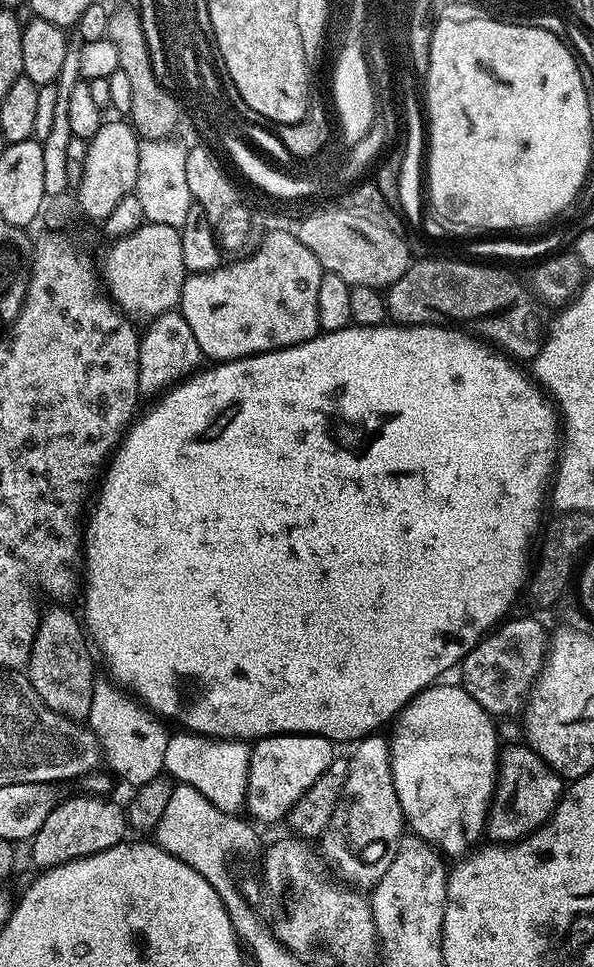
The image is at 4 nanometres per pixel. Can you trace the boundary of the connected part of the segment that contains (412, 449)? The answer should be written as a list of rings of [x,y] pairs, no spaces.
[[[385,322],[385,323],[383,323],[383,324],[379,324],[379,325],[378,325],[378,326],[366,326],[366,327],[365,327],[365,328],[361,328],[361,327],[359,327],[359,326],[352,326],[352,327],[349,327],[349,328],[343,328],[343,329],[342,329],[342,330],[338,330],[338,331],[337,331],[337,332],[336,332],[336,333],[334,333],[334,336],[335,336],[335,338],[317,338],[317,339],[314,339],[314,340],[307,340],[307,341],[306,341],[306,342],[302,342],[302,343],[301,343],[301,344],[299,344],[299,345],[298,345],[298,346],[294,346],[294,347],[293,347],[293,348],[280,348],[280,349],[279,349],[279,350],[278,350],[278,351],[277,351],[277,352],[260,352],[260,353],[259,353],[259,354],[257,354],[257,356],[244,356],[244,357],[242,357],[242,358],[241,358],[241,360],[225,360],[225,361],[223,361],[223,362],[216,362],[216,363],[213,363],[213,364],[212,364],[212,365],[211,365],[211,366],[208,366],[208,367],[212,367],[212,368],[208,368],[208,369],[206,369],[206,368],[207,368],[207,367],[205,367],[205,368],[204,368],[204,369],[203,369],[203,370],[197,370],[197,371],[195,371],[195,372],[193,372],[193,373],[191,373],[191,375],[189,375],[189,376],[188,376],[188,377],[187,377],[187,378],[184,378],[184,379],[182,379],[182,380],[180,380],[180,381],[179,381],[179,383],[177,383],[177,384],[176,384],[176,385],[175,385],[175,386],[172,386],[172,387],[169,387],[169,388],[168,388],[168,389],[167,389],[167,391],[165,391],[165,392],[164,392],[164,393],[163,393],[163,395],[161,395],[161,396],[160,396],[160,397],[159,397],[159,399],[160,399],[160,398],[161,398],[161,400],[160,400],[160,401],[158,401],[158,402],[157,402],[157,404],[156,404],[156,405],[154,405],[154,406],[153,406],[153,408],[152,408],[152,409],[150,409],[150,410],[149,410],[149,412],[148,412],[148,413],[146,413],[146,414],[145,414],[145,416],[143,416],[143,414],[140,414],[140,415],[137,415],[137,416],[136,416],[136,417],[135,417],[135,419],[133,419],[133,421],[132,421],[132,423],[131,423],[131,425],[130,425],[130,427],[129,427],[129,428],[128,428],[128,429],[127,429],[127,431],[125,431],[125,433],[124,433],[124,435],[123,435],[123,437],[122,437],[122,439],[121,439],[121,440],[120,440],[120,442],[119,442],[119,444],[118,444],[118,447],[117,447],[117,448],[116,448],[116,449],[115,449],[115,451],[113,451],[113,452],[112,452],[112,454],[111,454],[111,456],[110,456],[110,463],[109,463],[109,464],[108,464],[108,465],[107,465],[107,468],[108,468],[108,467],[109,467],[109,468],[108,468],[108,473],[106,473],[106,474],[105,474],[105,476],[104,476],[104,481],[102,481],[102,482],[101,482],[101,484],[100,484],[100,493],[98,493],[98,494],[97,494],[97,496],[96,496],[96,505],[94,505],[94,506],[93,506],[93,508],[92,508],[92,517],[90,517],[90,518],[89,518],[89,520],[88,520],[88,528],[87,528],[87,520],[86,520],[86,531],[85,531],[85,532],[84,532],[84,533],[83,533],[83,536],[82,536],[82,588],[83,588],[83,584],[84,584],[84,614],[83,614],[83,613],[82,613],[82,624],[83,624],[83,627],[84,627],[84,628],[85,628],[85,629],[86,629],[86,632],[87,632],[87,635],[88,635],[88,636],[89,636],[89,637],[90,637],[90,640],[91,640],[91,643],[92,643],[92,644],[93,644],[93,642],[94,642],[94,643],[96,643],[96,648],[97,648],[97,650],[98,650],[98,651],[100,651],[100,656],[101,656],[101,658],[102,658],[102,659],[104,659],[104,664],[105,664],[105,666],[106,666],[106,667],[108,667],[108,672],[109,672],[109,674],[108,674],[108,673],[107,673],[107,675],[108,675],[108,676],[109,676],[109,677],[111,677],[111,679],[112,679],[112,680],[113,680],[113,681],[115,681],[115,683],[116,683],[116,684],[117,684],[117,685],[119,685],[119,687],[120,687],[120,688],[121,688],[121,689],[123,689],[123,691],[124,691],[124,692],[125,692],[125,693],[128,693],[128,694],[131,694],[131,695],[132,695],[132,696],[133,696],[133,697],[135,697],[135,699],[136,699],[136,700],[138,700],[138,701],[139,701],[139,702],[140,702],[140,704],[142,704],[142,705],[143,705],[143,706],[144,706],[144,707],[145,707],[145,708],[147,708],[147,709],[148,709],[148,711],[149,711],[149,712],[151,712],[151,713],[153,713],[153,714],[155,714],[155,715],[156,715],[156,716],[157,716],[157,717],[160,717],[160,718],[163,718],[163,719],[164,719],[164,720],[165,720],[165,721],[168,721],[168,722],[171,722],[171,720],[177,720],[177,722],[178,722],[178,723],[180,723],[180,725],[179,725],[179,727],[180,727],[180,728],[181,728],[181,729],[184,729],[184,730],[187,730],[187,731],[189,731],[189,732],[193,732],[193,733],[196,733],[196,734],[198,734],[198,735],[200,735],[200,736],[206,736],[206,737],[212,737],[212,738],[213,738],[213,739],[214,739],[214,740],[216,740],[216,741],[217,741],[217,740],[232,740],[232,741],[243,741],[243,742],[255,742],[255,741],[257,741],[257,740],[264,740],[264,739],[265,739],[265,738],[267,738],[267,736],[290,736],[290,735],[293,735],[293,734],[307,734],[307,735],[309,735],[309,736],[325,736],[325,737],[326,737],[326,738],[327,738],[327,740],[331,740],[331,741],[333,741],[333,742],[339,742],[339,740],[352,740],[352,741],[351,741],[351,742],[359,742],[359,741],[361,741],[361,740],[363,740],[363,739],[364,739],[364,737],[366,737],[366,736],[371,736],[371,735],[373,735],[373,734],[376,734],[376,733],[379,733],[379,732],[380,732],[380,731],[381,731],[381,729],[383,729],[383,728],[380,728],[380,727],[382,727],[382,726],[383,726],[383,724],[384,724],[384,723],[386,723],[386,722],[387,722],[387,720],[388,720],[388,723],[389,723],[389,722],[392,722],[392,721],[395,721],[395,719],[396,719],[396,717],[397,717],[397,716],[399,716],[399,715],[400,715],[400,712],[401,712],[401,710],[403,710],[403,708],[405,708],[405,707],[406,707],[406,705],[407,705],[407,704],[408,704],[408,703],[410,703],[410,702],[411,702],[411,701],[412,701],[412,700],[413,700],[413,698],[415,698],[415,697],[416,697],[416,695],[418,695],[418,693],[419,693],[419,692],[420,692],[420,691],[422,691],[422,690],[423,690],[423,689],[424,689],[424,688],[430,688],[430,687],[432,687],[432,685],[433,685],[433,684],[435,684],[435,683],[437,683],[437,681],[439,681],[439,680],[440,680],[440,679],[441,679],[441,677],[443,677],[443,676],[440,676],[440,675],[442,675],[442,674],[443,674],[443,672],[448,672],[448,671],[450,671],[450,670],[451,670],[451,668],[452,668],[452,671],[453,671],[453,669],[455,669],[455,668],[456,668],[456,667],[457,667],[457,665],[459,665],[459,663],[460,663],[460,661],[461,661],[461,660],[463,660],[463,658],[464,658],[464,656],[465,656],[465,654],[467,654],[467,653],[468,653],[468,651],[469,651],[469,650],[471,650],[471,648],[472,648],[472,647],[474,647],[474,645],[476,645],[476,644],[478,644],[478,643],[480,643],[480,641],[481,641],[481,640],[483,640],[483,639],[484,639],[484,637],[485,637],[485,636],[487,636],[487,635],[489,635],[489,633],[491,633],[491,632],[492,632],[492,631],[493,631],[493,629],[495,629],[495,628],[496,628],[496,627],[497,627],[497,625],[499,625],[499,624],[500,624],[500,623],[501,623],[501,621],[503,621],[503,620],[504,620],[504,619],[505,619],[505,617],[507,617],[507,616],[508,616],[508,615],[509,615],[509,613],[511,613],[511,612],[508,612],[508,611],[510,611],[510,610],[511,610],[511,608],[512,608],[512,603],[514,603],[514,602],[515,602],[515,600],[516,600],[516,599],[518,599],[518,598],[519,598],[519,596],[522,596],[522,593],[523,593],[523,592],[524,592],[524,591],[525,591],[525,588],[526,588],[526,581],[527,581],[527,579],[528,579],[528,577],[529,577],[529,575],[530,575],[530,556],[529,556],[529,560],[528,560],[528,547],[530,547],[530,546],[531,546],[531,544],[532,544],[532,535],[534,535],[534,534],[535,534],[535,532],[536,532],[536,527],[538,527],[538,528],[537,528],[537,532],[538,532],[538,529],[539,529],[539,528],[540,528],[540,527],[541,527],[541,524],[540,524],[540,503],[542,503],[542,502],[543,502],[543,500],[546,500],[546,485],[547,485],[547,484],[548,484],[548,483],[549,483],[549,481],[551,481],[551,480],[552,480],[552,479],[553,479],[553,476],[554,476],[554,469],[555,469],[555,466],[556,466],[556,461],[557,461],[557,459],[558,459],[558,416],[557,416],[557,413],[556,413],[556,412],[555,412],[555,411],[554,411],[554,408],[553,408],[553,405],[552,405],[552,404],[551,404],[551,403],[549,403],[549,401],[548,401],[548,400],[547,400],[547,399],[546,399],[546,396],[545,396],[545,393],[544,393],[544,392],[543,392],[543,391],[541,391],[541,389],[540,389],[540,388],[539,388],[539,387],[537,387],[537,385],[536,385],[536,384],[535,384],[535,383],[532,383],[532,382],[530,382],[530,380],[529,380],[529,377],[528,377],[528,376],[527,376],[527,375],[525,375],[525,376],[526,376],[526,377],[524,377],[524,376],[523,376],[523,374],[522,374],[522,373],[520,373],[520,372],[519,372],[519,370],[518,370],[518,369],[516,369],[516,368],[519,368],[519,367],[517,367],[517,365],[516,365],[516,364],[515,364],[515,363],[513,363],[513,361],[512,361],[512,360],[511,360],[511,359],[509,359],[509,357],[508,357],[508,356],[507,356],[507,355],[504,355],[504,354],[501,354],[501,353],[500,353],[500,352],[499,352],[499,351],[496,351],[496,350],[493,350],[493,349],[492,349],[492,348],[491,348],[491,347],[488,347],[488,346],[487,346],[487,345],[486,345],[486,344],[485,344],[485,343],[484,343],[484,342],[483,342],[483,341],[482,341],[482,340],[480,340],[480,339],[478,339],[478,338],[473,338],[473,337],[472,337],[472,336],[471,336],[471,335],[468,335],[468,334],[467,334],[467,333],[466,333],[466,332],[465,332],[465,334],[464,334],[464,333],[462,333],[462,332],[465,332],[465,331],[462,331],[462,330],[457,330],[457,329],[456,329],[456,328],[455,328],[455,327],[452,327],[452,326],[443,326],[443,325],[441,325],[441,324],[410,324],[410,325],[407,325],[407,326],[393,326],[393,325],[392,325],[392,324],[391,324],[391,323],[388,323],[388,322]]]

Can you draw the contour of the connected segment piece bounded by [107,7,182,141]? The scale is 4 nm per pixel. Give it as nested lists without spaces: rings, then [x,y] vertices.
[[[135,7],[132,8],[122,8],[118,12],[111,13],[108,19],[107,39],[112,40],[114,46],[118,46],[120,72],[126,74],[126,79],[130,82],[131,101],[127,115],[130,117],[130,123],[135,128],[137,136],[141,141],[164,141],[169,139],[173,135],[172,131],[179,126],[182,105],[158,82],[154,74],[154,66],[150,62],[153,49],[146,46],[146,34],[142,30],[140,12]]]

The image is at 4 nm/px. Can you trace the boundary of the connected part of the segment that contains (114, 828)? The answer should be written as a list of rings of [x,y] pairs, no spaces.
[[[79,794],[80,796],[72,796],[69,800],[61,799],[55,808],[50,810],[50,814],[46,814],[46,822],[42,822],[42,826],[36,831],[35,836],[30,841],[32,847],[32,860],[37,869],[45,870],[54,868],[59,864],[65,864],[71,860],[77,860],[83,856],[93,856],[102,850],[106,850],[110,846],[121,843],[125,839],[124,832],[129,831],[126,812],[123,807],[120,808],[112,801],[112,798],[102,796],[94,796],[91,794]]]

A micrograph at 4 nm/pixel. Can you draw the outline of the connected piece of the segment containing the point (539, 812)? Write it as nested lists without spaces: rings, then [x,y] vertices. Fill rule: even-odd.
[[[523,743],[513,748],[505,747],[500,754],[496,790],[488,816],[487,839],[497,845],[515,844],[516,841],[531,836],[552,817],[566,791],[565,781],[560,773]]]

